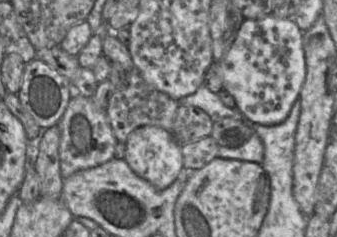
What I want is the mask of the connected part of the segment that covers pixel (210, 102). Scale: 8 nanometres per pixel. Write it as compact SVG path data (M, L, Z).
M201 85L193 94L178 99L179 105L195 106L206 112L213 122L224 117L242 119L243 114L237 107L227 107L221 101L217 93L212 92L204 85Z

